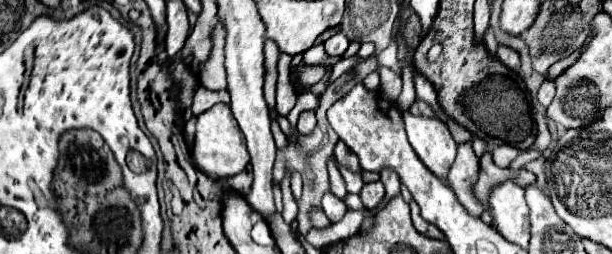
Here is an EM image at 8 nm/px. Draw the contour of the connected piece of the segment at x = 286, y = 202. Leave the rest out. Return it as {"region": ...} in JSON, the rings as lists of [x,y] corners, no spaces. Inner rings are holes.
{"region":[[[284,175],[284,179],[282,179],[280,187],[282,187],[283,201],[282,217],[286,223],[292,223],[292,221],[294,221],[294,217],[296,217],[296,211],[298,211],[298,207],[296,207],[296,201],[292,199],[292,189],[290,189],[290,175]]]}

